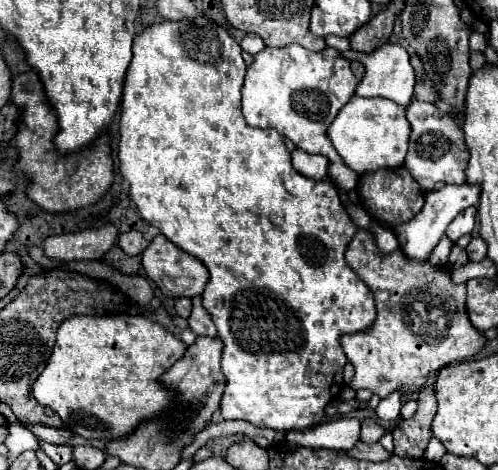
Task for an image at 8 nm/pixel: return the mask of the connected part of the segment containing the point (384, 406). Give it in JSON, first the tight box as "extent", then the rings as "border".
{"extent":[377,390,401,420],"border":[[[395,390],[387,398],[383,398],[377,406],[377,416],[379,420],[397,420],[401,410],[401,392]]]}

